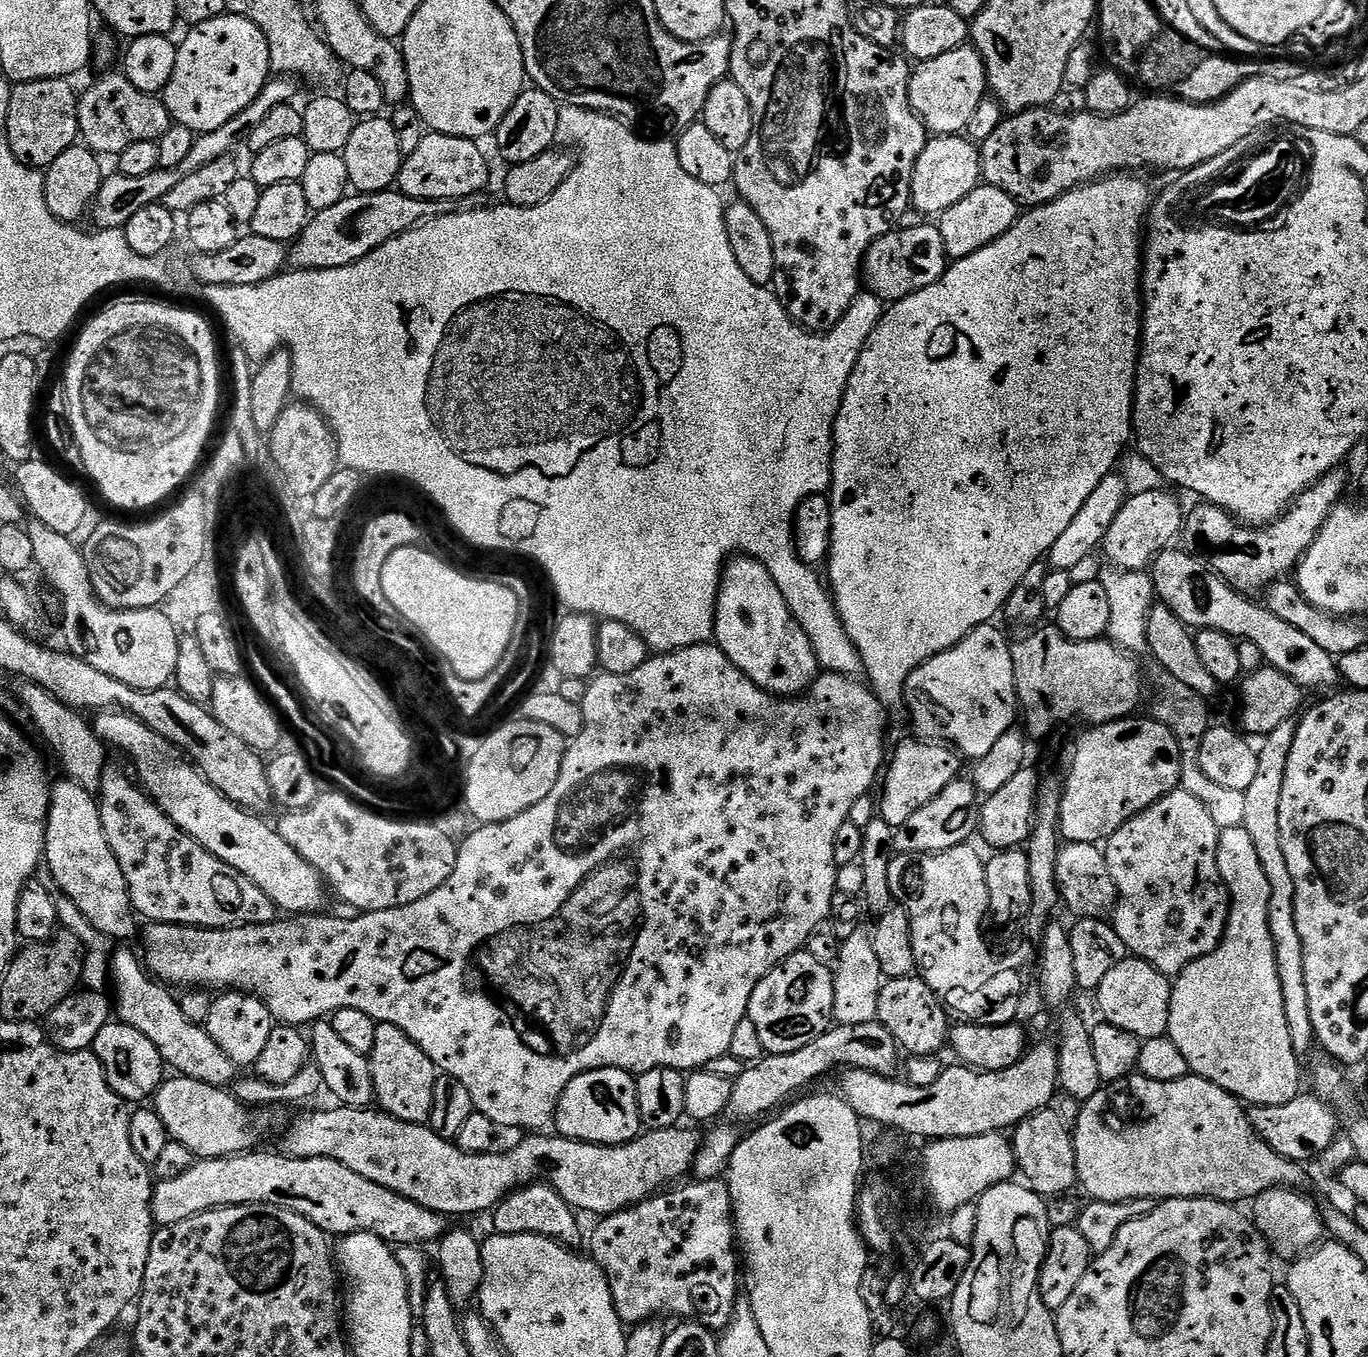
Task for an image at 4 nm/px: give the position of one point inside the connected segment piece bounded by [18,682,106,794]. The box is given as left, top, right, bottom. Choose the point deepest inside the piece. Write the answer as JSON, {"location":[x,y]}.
{"location":[71,737]}

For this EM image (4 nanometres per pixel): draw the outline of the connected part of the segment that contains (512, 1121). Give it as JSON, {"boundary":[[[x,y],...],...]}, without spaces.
{"boundary":[[[709,642],[709,643],[707,643],[707,644],[695,644],[695,645],[694,645],[694,646],[690,646],[690,647],[689,647],[689,648],[678,648],[678,649],[676,649],[676,651],[674,651],[674,652],[665,652],[665,653],[663,653],[663,654],[656,654],[656,655],[653,655],[653,656],[652,656],[652,657],[651,657],[651,658],[650,658],[650,659],[649,659],[649,660],[648,660],[648,661],[646,661],[646,662],[645,662],[645,664],[643,664],[643,665],[642,665],[642,666],[638,666],[638,670],[630,670],[630,674],[614,674],[614,675],[613,675],[613,676],[609,676],[609,675],[607,675],[607,674],[600,674],[600,675],[597,675],[597,676],[596,676],[596,677],[595,677],[595,679],[593,679],[593,680],[592,680],[592,681],[591,681],[591,683],[589,683],[589,685],[588,685],[588,689],[587,689],[587,690],[586,690],[586,698],[585,698],[585,699],[584,699],[584,703],[583,703],[583,705],[584,705],[584,725],[583,725],[583,726],[582,726],[582,734],[578,734],[578,738],[574,738],[574,739],[573,739],[573,740],[572,740],[572,741],[570,741],[570,743],[569,743],[569,744],[568,744],[568,745],[567,745],[567,748],[566,748],[566,751],[565,751],[565,754],[564,754],[564,761],[563,761],[563,762],[562,762],[562,770],[561,770],[561,771],[560,771],[560,777],[559,777],[559,778],[558,778],[558,782],[554,782],[554,786],[553,786],[553,787],[552,787],[552,789],[551,789],[551,790],[550,790],[550,794],[546,794],[546,798],[542,798],[542,802],[538,802],[538,803],[537,803],[537,804],[536,804],[536,805],[535,805],[535,806],[534,806],[534,807],[532,807],[532,808],[531,808],[531,809],[530,809],[530,810],[526,810],[526,811],[525,811],[525,812],[523,812],[523,813],[522,813],[522,814],[518,814],[518,815],[517,815],[517,816],[515,816],[515,817],[514,817],[514,818],[510,818],[510,819],[509,819],[509,820],[503,820],[503,821],[502,821],[502,822],[498,822],[498,823],[497,823],[497,824],[485,824],[485,825],[483,825],[483,826],[480,826],[480,827],[477,827],[477,829],[478,829],[478,830],[477,830],[477,832],[472,832],[472,833],[470,833],[470,834],[469,834],[469,836],[468,836],[468,837],[466,837],[466,838],[465,838],[465,840],[464,840],[464,841],[463,841],[463,840],[462,840],[462,839],[461,839],[461,840],[460,840],[460,841],[459,841],[459,844],[458,844],[458,851],[457,851],[457,853],[456,853],[456,861],[455,861],[455,862],[454,862],[454,870],[453,870],[453,871],[452,871],[452,876],[451,876],[451,877],[450,877],[450,878],[446,878],[446,882],[442,882],[442,886],[438,886],[438,890],[434,890],[434,894],[426,894],[426,898],[418,898],[418,902],[410,902],[410,906],[398,906],[398,907],[397,907],[397,908],[395,908],[395,909],[394,909],[394,910],[378,910],[378,911],[377,911],[377,912],[361,912],[361,913],[359,913],[359,914],[356,914],[356,915],[352,915],[352,916],[353,916],[353,917],[352,917],[352,916],[324,916],[324,915],[325,915],[325,914],[296,914],[296,915],[293,915],[293,916],[292,916],[292,917],[291,917],[291,918],[277,918],[277,919],[275,919],[275,920],[273,920],[273,921],[272,921],[272,923],[271,923],[271,924],[241,924],[241,925],[240,925],[240,927],[239,927],[239,928],[192,928],[192,927],[191,927],[191,926],[189,926],[189,924],[154,924],[154,923],[149,923],[149,924],[148,924],[148,925],[147,925],[147,927],[148,927],[148,929],[146,929],[146,930],[145,930],[145,932],[144,932],[144,952],[143,952],[143,951],[142,951],[142,959],[143,959],[143,961],[144,961],[144,963],[145,963],[145,965],[146,965],[146,967],[147,967],[147,969],[148,969],[148,971],[149,971],[149,973],[151,973],[151,975],[152,975],[152,976],[153,976],[153,977],[155,977],[155,979],[157,979],[157,980],[159,980],[159,981],[161,981],[161,982],[163,982],[163,983],[164,983],[164,984],[165,984],[165,985],[168,985],[168,986],[173,986],[173,985],[172,985],[172,984],[185,984],[185,985],[184,985],[184,986],[183,986],[183,987],[184,987],[184,988],[185,988],[185,989],[188,989],[188,990],[189,990],[189,989],[207,989],[207,990],[235,990],[235,991],[237,991],[237,992],[246,992],[246,993],[249,993],[249,994],[251,994],[251,995],[253,995],[253,996],[257,996],[257,998],[259,998],[259,1000],[261,1000],[261,1001],[262,1001],[262,1002],[263,1002],[263,1004],[265,1004],[265,1005],[266,1005],[266,1006],[267,1006],[267,1007],[268,1007],[268,1009],[269,1009],[269,1010],[270,1010],[270,1014],[271,1014],[271,1015],[272,1015],[272,1018],[273,1018],[273,1021],[276,1021],[276,1022],[279,1022],[279,1023],[282,1023],[282,1024],[291,1024],[291,1025],[293,1025],[293,1026],[311,1026],[311,1025],[313,1025],[313,1024],[315,1024],[315,1023],[316,1023],[316,1021],[318,1021],[318,1020],[322,1020],[322,1019],[325,1019],[325,1018],[328,1018],[328,1017],[331,1017],[331,1015],[332,1015],[332,1013],[333,1013],[333,1012],[337,1012],[337,1011],[338,1011],[338,1010],[362,1010],[362,1014],[370,1014],[370,1018],[374,1018],[374,1019],[375,1019],[375,1020],[376,1020],[376,1022],[377,1022],[377,1024],[389,1024],[389,1025],[390,1025],[390,1026],[398,1026],[398,1030],[402,1030],[402,1031],[403,1031],[403,1032],[404,1032],[404,1033],[406,1033],[406,1034],[407,1034],[407,1036],[409,1036],[409,1037],[410,1037],[410,1039],[412,1039],[412,1040],[413,1040],[413,1041],[414,1041],[414,1042],[418,1042],[418,1046],[422,1046],[422,1050],[423,1050],[423,1051],[424,1051],[424,1053],[425,1053],[425,1054],[426,1054],[426,1058],[430,1058],[430,1059],[431,1059],[431,1060],[432,1060],[432,1061],[434,1061],[434,1063],[435,1063],[435,1064],[436,1064],[436,1067],[437,1067],[437,1069],[439,1069],[439,1071],[440,1071],[440,1072],[441,1072],[441,1073],[443,1073],[443,1075],[445,1075],[445,1076],[449,1076],[449,1077],[450,1077],[450,1078],[458,1078],[458,1082],[462,1082],[462,1086],[466,1086],[466,1090],[467,1090],[467,1092],[469,1092],[469,1093],[470,1093],[470,1098],[471,1098],[471,1099],[472,1099],[472,1106],[473,1106],[473,1109],[475,1109],[475,1111],[478,1111],[478,1112],[481,1112],[481,1113],[482,1113],[482,1114],[486,1114],[486,1118],[490,1118],[490,1122],[494,1122],[494,1123],[495,1123],[495,1124],[499,1124],[499,1125],[500,1125],[500,1127],[501,1127],[501,1129],[504,1129],[504,1130],[508,1130],[508,1128],[528,1128],[528,1129],[524,1129],[524,1130],[544,1130],[544,1129],[547,1129],[547,1128],[544,1128],[544,1127],[546,1127],[546,1126],[547,1126],[547,1124],[548,1124],[548,1127],[549,1127],[549,1125],[551,1125],[551,1124],[552,1124],[552,1123],[553,1123],[553,1120],[554,1120],[554,1117],[555,1117],[555,1114],[556,1114],[556,1107],[557,1107],[557,1106],[558,1106],[558,1102],[559,1102],[559,1101],[560,1101],[560,1099],[561,1099],[561,1098],[562,1098],[562,1094],[563,1094],[563,1093],[564,1093],[564,1091],[565,1091],[565,1090],[566,1090],[566,1086],[570,1086],[570,1082],[571,1082],[571,1081],[572,1081],[572,1080],[573,1080],[573,1079],[574,1079],[574,1078],[575,1078],[575,1076],[577,1076],[577,1075],[578,1075],[578,1074],[582,1074],[582,1073],[583,1073],[583,1072],[589,1072],[589,1071],[590,1071],[590,1070],[598,1070],[598,1069],[599,1069],[599,1068],[621,1068],[621,1069],[622,1069],[622,1070],[626,1070],[626,1071],[627,1071],[627,1072],[631,1072],[631,1073],[633,1073],[633,1074],[639,1074],[639,1073],[641,1073],[641,1072],[649,1072],[649,1071],[650,1071],[650,1070],[654,1070],[654,1069],[655,1069],[655,1068],[677,1068],[677,1069],[678,1069],[678,1070],[679,1070],[679,1071],[680,1071],[680,1072],[682,1072],[682,1073],[685,1073],[685,1074],[687,1074],[687,1073],[689,1073],[689,1072],[691,1072],[691,1071],[693,1071],[693,1070],[704,1070],[704,1069],[707,1069],[707,1067],[708,1067],[708,1064],[709,1064],[709,1063],[710,1063],[710,1062],[713,1062],[713,1060],[714,1060],[714,1059],[718,1059],[718,1058],[722,1058],[722,1057],[723,1057],[723,1056],[727,1056],[727,1055],[728,1055],[728,1051],[729,1051],[729,1050],[730,1050],[730,1042],[731,1042],[731,1041],[732,1041],[732,1039],[734,1039],[734,1030],[735,1030],[735,1028],[737,1028],[737,1026],[738,1026],[738,1022],[742,1022],[742,1021],[743,1021],[743,1020],[745,1020],[745,1019],[746,1019],[746,1017],[747,1017],[747,1015],[748,1015],[748,1007],[749,1007],[749,1006],[750,1006],[750,998],[751,998],[751,997],[752,997],[752,995],[753,995],[753,994],[754,994],[754,986],[758,986],[758,982],[762,982],[762,978],[766,978],[766,974],[770,974],[770,970],[774,970],[774,969],[775,969],[775,968],[776,968],[776,967],[778,967],[778,965],[780,965],[780,963],[781,963],[781,962],[783,962],[783,961],[784,961],[784,960],[785,960],[785,959],[786,959],[786,958],[790,958],[790,957],[791,957],[791,956],[792,956],[792,955],[794,955],[794,954],[795,954],[795,953],[796,953],[796,952],[798,952],[798,951],[801,951],[801,949],[803,949],[803,948],[804,948],[804,947],[805,947],[805,945],[807,945],[807,944],[804,944],[804,943],[806,943],[806,942],[807,942],[807,940],[808,940],[808,939],[810,939],[810,938],[811,938],[811,936],[812,936],[812,935],[814,935],[814,934],[815,934],[815,932],[816,932],[816,927],[818,927],[818,926],[819,926],[819,924],[820,924],[820,923],[822,923],[822,922],[823,922],[823,920],[824,920],[824,923],[825,923],[825,921],[827,921],[827,920],[828,920],[828,919],[829,919],[829,917],[831,917],[831,914],[832,914],[832,899],[833,899],[833,898],[835,898],[835,896],[836,896],[836,893],[837,893],[837,890],[836,890],[836,870],[837,870],[837,866],[836,866],[836,863],[835,863],[835,862],[834,862],[834,838],[835,838],[835,837],[836,837],[836,836],[837,836],[837,834],[838,834],[838,830],[839,830],[839,828],[841,828],[841,827],[842,827],[842,826],[843,826],[843,825],[844,825],[844,824],[847,824],[847,823],[849,823],[849,818],[848,818],[848,815],[849,815],[849,814],[850,814],[850,809],[852,809],[852,807],[854,807],[854,802],[858,802],[858,798],[862,798],[862,797],[863,797],[863,796],[867,796],[867,795],[869,795],[869,793],[871,793],[871,792],[872,792],[872,791],[873,791],[873,790],[872,790],[872,789],[871,789],[871,788],[872,788],[872,787],[874,787],[874,786],[875,786],[875,784],[876,784],[876,787],[877,787],[877,784],[878,784],[878,777],[879,777],[879,776],[880,776],[880,775],[881,775],[881,772],[882,772],[882,769],[883,769],[883,768],[884,768],[884,767],[885,767],[885,764],[886,764],[886,752],[885,752],[885,756],[884,756],[884,748],[885,748],[885,749],[886,749],[886,737],[887,737],[887,735],[888,735],[888,730],[889,730],[889,727],[890,727],[890,721],[889,721],[889,719],[888,719],[888,714],[887,714],[887,712],[885,712],[885,710],[884,710],[884,707],[883,707],[883,706],[881,706],[881,705],[880,705],[880,697],[879,697],[879,696],[877,696],[877,695],[876,695],[876,693],[875,693],[875,691],[873,691],[873,689],[872,689],[872,688],[871,688],[871,687],[869,687],[869,685],[868,685],[868,684],[867,684],[867,683],[864,683],[864,682],[861,682],[861,684],[859,684],[859,683],[860,683],[860,682],[861,682],[861,681],[860,681],[860,680],[859,680],[859,679],[856,679],[856,678],[853,678],[853,677],[850,677],[850,676],[843,676],[843,675],[842,675],[842,674],[838,674],[838,673],[837,673],[837,672],[824,672],[824,673],[823,673],[823,674],[820,674],[820,675],[817,675],[817,677],[816,677],[816,680],[815,680],[815,681],[814,681],[814,683],[813,683],[813,684],[812,684],[812,686],[811,686],[811,688],[809,688],[809,689],[808,689],[808,691],[807,691],[807,692],[805,692],[805,693],[803,693],[803,694],[801,694],[801,695],[798,695],[798,696],[794,696],[794,697],[791,697],[791,698],[789,698],[789,697],[787,697],[787,696],[773,696],[773,695],[772,695],[772,693],[771,693],[771,692],[767,692],[767,691],[766,691],[766,690],[762,690],[762,689],[761,689],[761,688],[759,688],[759,687],[758,687],[758,686],[757,686],[757,684],[755,684],[755,683],[754,683],[754,682],[753,682],[753,681],[752,681],[752,680],[751,680],[751,679],[750,679],[750,678],[746,678],[746,674],[742,674],[742,670],[738,670],[738,666],[734,666],[734,665],[733,665],[733,664],[732,664],[732,663],[731,663],[731,662],[730,662],[730,658],[726,658],[726,654],[725,654],[725,653],[724,653],[724,652],[723,652],[723,650],[722,650],[722,649],[721,649],[721,648],[718,648],[718,647],[716,647],[716,645],[715,645],[715,643],[712,643],[712,642]]]}

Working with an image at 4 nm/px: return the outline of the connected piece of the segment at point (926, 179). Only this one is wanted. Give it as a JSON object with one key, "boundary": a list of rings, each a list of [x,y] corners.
{"boundary":[[[932,136],[928,145],[918,154],[914,174],[910,182],[912,191],[911,207],[921,211],[929,218],[939,217],[954,202],[962,202],[970,190],[979,188],[982,183],[980,174],[980,150],[967,136]]]}

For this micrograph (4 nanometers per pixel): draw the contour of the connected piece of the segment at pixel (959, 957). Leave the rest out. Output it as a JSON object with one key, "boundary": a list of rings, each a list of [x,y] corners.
{"boundary":[[[971,843],[967,844],[959,844],[958,846],[954,846],[950,850],[942,850],[941,852],[931,852],[930,854],[906,854],[905,852],[899,853],[893,860],[890,862],[890,890],[892,891],[893,901],[899,907],[904,908],[908,912],[908,917],[910,918],[910,926],[912,927],[912,941],[914,942],[914,958],[916,959],[916,972],[918,973],[920,979],[926,982],[926,986],[930,986],[930,990],[934,990],[934,994],[938,994],[938,998],[944,1004],[944,1007],[948,1009],[949,1013],[955,1014],[956,1012],[960,1015],[960,1018],[963,1018],[965,1021],[971,1022],[973,1024],[1010,1024],[1013,1023],[1017,1019],[1016,1016],[1020,1012],[1020,999],[1024,996],[1024,987],[1028,984],[1028,979],[1033,979],[1034,976],[1034,952],[1032,952],[1028,948],[1020,948],[1017,952],[1012,952],[1009,956],[995,956],[994,953],[988,949],[988,944],[984,941],[984,920],[986,924],[986,917],[989,915],[988,911],[988,891],[986,890],[986,874],[984,873],[984,865],[986,863],[985,857],[982,855],[979,856],[978,853],[972,849],[973,845]]]}

